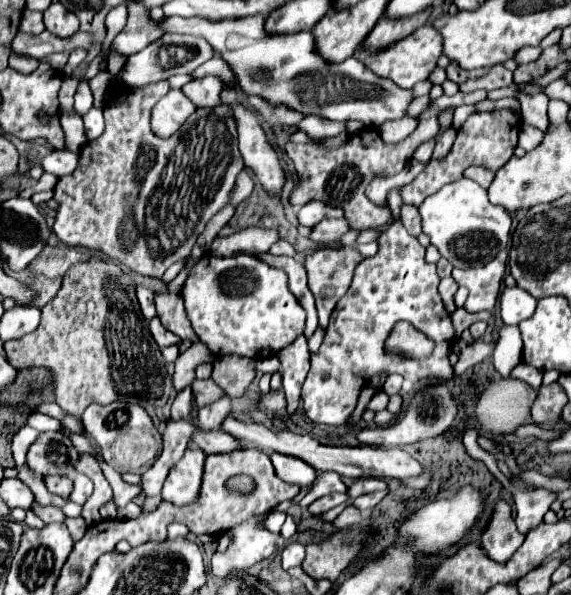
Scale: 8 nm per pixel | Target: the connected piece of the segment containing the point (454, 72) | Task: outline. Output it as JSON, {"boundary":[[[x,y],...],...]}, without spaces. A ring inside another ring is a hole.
{"boundary":[[[450,62],[446,68],[446,76],[448,76],[448,80],[452,80],[452,82],[456,82],[456,84],[462,84],[462,82],[466,82],[466,80],[470,80],[470,78],[480,78],[480,76],[484,76],[488,70],[460,70],[460,66],[456,66],[454,62]]]}

